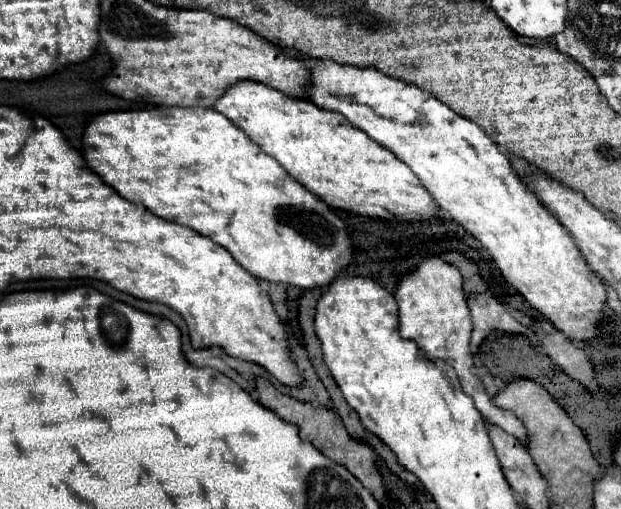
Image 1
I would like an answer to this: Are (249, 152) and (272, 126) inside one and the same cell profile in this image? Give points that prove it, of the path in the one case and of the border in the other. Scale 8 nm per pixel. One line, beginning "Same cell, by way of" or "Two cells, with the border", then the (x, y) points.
Two cells, with the border (236, 126), (238, 126), (239, 129), (242, 129), (243, 133), (246, 133), (262, 149), (262, 152), (264, 154), (274, 157), (275, 161), (278, 162)

